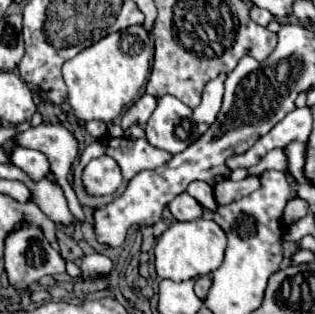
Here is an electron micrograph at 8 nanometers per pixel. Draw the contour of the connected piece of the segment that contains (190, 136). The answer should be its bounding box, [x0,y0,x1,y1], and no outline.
[145,75,225,153]

